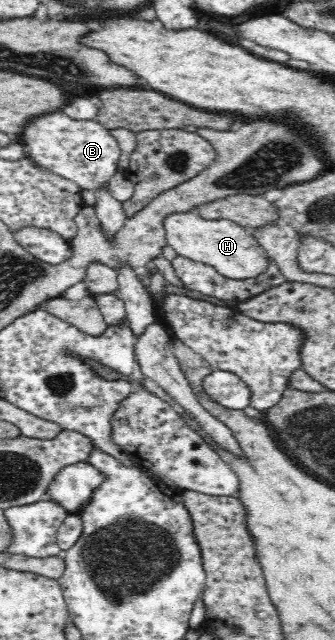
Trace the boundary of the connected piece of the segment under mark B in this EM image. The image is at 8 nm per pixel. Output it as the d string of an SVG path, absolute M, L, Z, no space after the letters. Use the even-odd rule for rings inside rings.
M62 110L35 116L17 140L24 146L29 160L89 191L108 187L121 157L117 138L99 121L73 119Z

